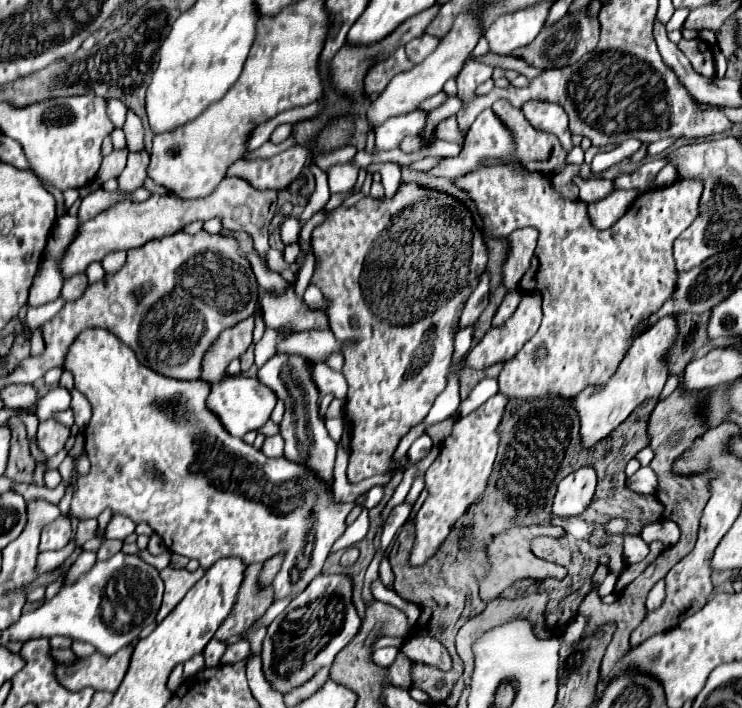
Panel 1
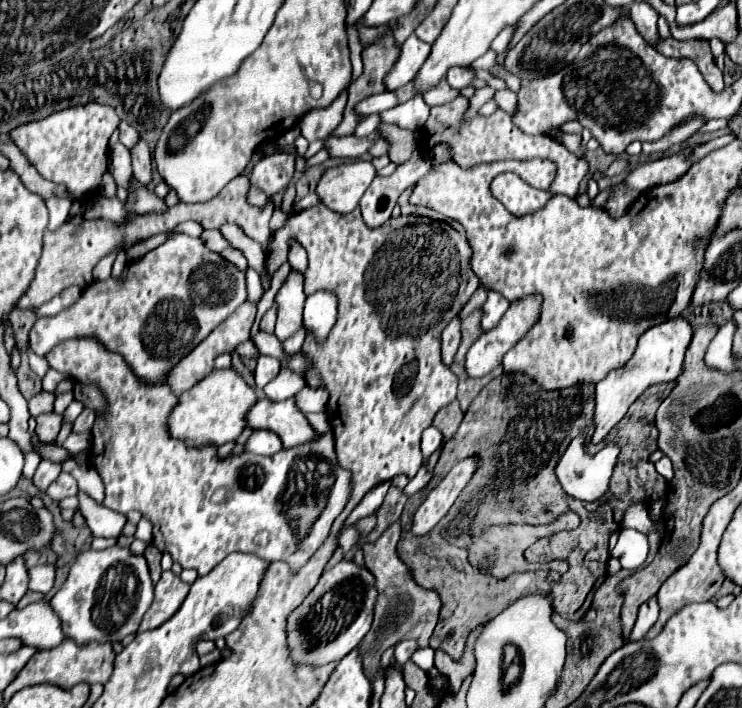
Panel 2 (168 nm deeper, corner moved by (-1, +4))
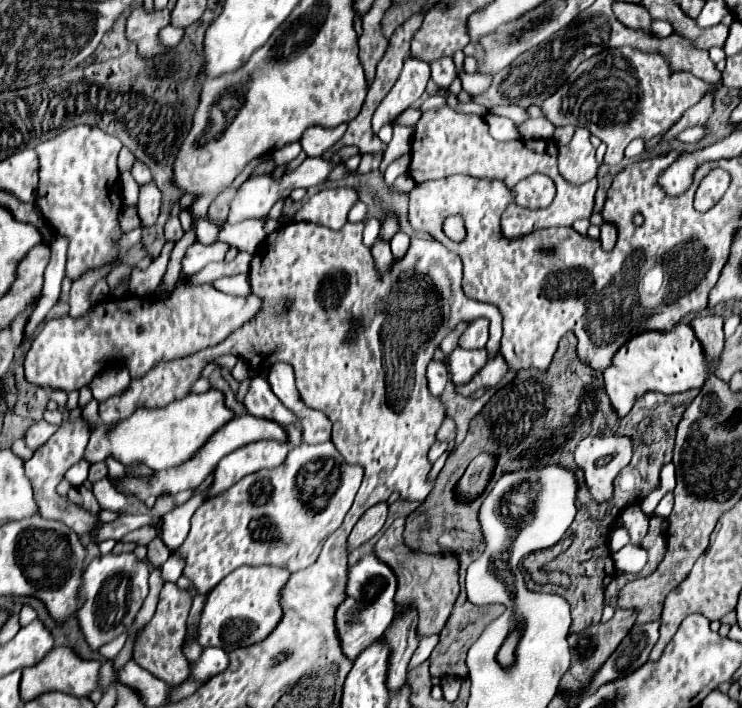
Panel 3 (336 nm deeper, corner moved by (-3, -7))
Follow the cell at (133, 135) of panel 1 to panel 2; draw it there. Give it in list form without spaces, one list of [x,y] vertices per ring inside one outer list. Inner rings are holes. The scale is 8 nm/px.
[[[140,140],[136,148],[132,148],[132,168],[134,168],[134,178],[140,184],[148,186],[152,182],[152,154],[144,140]]]

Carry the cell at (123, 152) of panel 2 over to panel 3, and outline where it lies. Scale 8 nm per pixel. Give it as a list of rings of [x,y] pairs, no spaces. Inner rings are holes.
[[[130,171],[120,173],[120,193],[126,207],[134,207],[138,203],[138,183],[130,175]]]

